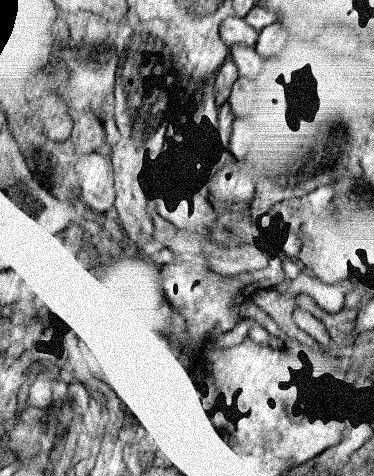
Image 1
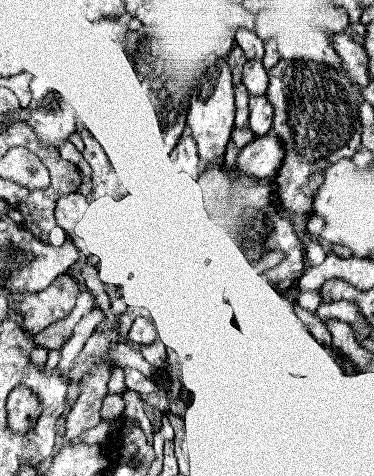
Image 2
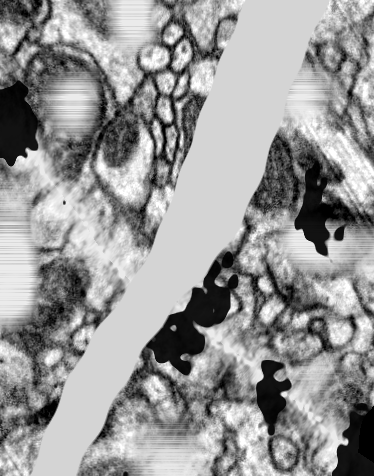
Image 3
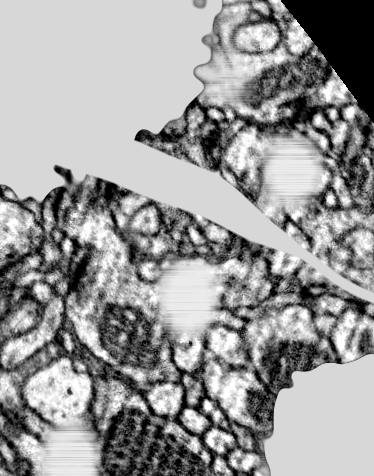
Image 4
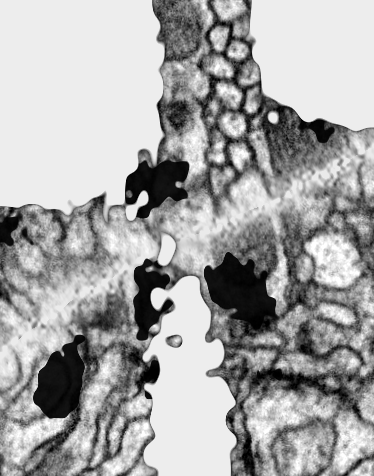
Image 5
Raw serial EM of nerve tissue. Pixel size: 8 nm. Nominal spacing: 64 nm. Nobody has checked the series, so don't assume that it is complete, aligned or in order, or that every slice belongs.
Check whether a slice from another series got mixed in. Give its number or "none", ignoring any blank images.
none

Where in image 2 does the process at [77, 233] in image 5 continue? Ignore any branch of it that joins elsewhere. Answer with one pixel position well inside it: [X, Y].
[23, 264]

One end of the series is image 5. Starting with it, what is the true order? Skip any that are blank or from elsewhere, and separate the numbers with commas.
5, 4, 2, 1, 3

